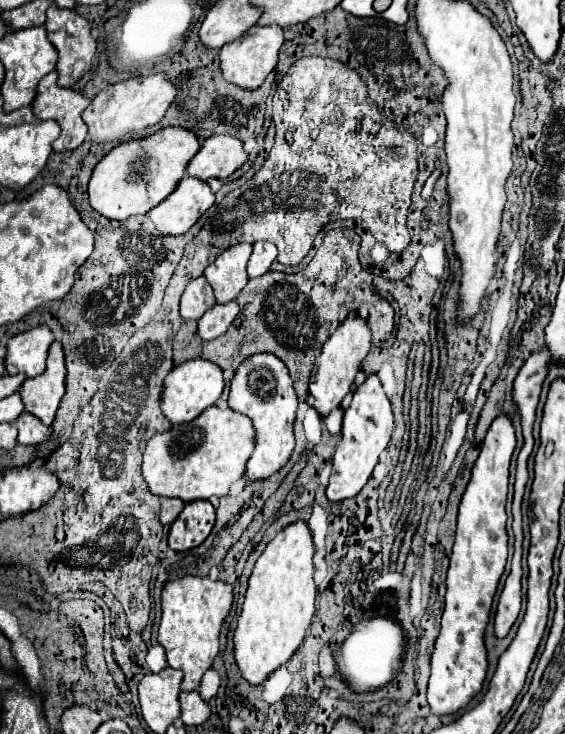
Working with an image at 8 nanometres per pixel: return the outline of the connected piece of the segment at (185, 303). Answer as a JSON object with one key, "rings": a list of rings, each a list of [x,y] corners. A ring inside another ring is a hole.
{"rings":[[[197,277],[185,287],[185,291],[181,295],[181,317],[197,321],[215,303],[217,301],[215,301],[215,295],[213,295],[207,279]]]}

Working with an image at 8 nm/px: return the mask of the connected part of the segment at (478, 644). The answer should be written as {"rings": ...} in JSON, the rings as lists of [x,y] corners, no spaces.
{"rings":[[[497,417],[485,437],[481,453],[473,465],[471,481],[459,505],[459,523],[451,565],[447,573],[445,611],[441,619],[441,633],[435,641],[431,657],[431,679],[427,687],[427,703],[439,717],[453,715],[463,709],[483,689],[489,661],[485,649],[485,629],[493,595],[507,563],[507,487],[509,463],[515,449],[515,429],[511,421]]]}

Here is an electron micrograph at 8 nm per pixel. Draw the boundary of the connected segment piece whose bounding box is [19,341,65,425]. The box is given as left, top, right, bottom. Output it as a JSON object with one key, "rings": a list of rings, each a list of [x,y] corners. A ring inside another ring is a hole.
{"rings":[[[59,341],[49,347],[45,365],[41,375],[23,381],[19,393],[25,411],[39,417],[43,425],[51,425],[59,401],[65,395],[65,357]]]}

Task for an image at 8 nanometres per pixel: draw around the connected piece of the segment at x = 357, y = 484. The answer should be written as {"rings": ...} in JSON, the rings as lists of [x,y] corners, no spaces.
{"rings":[[[369,375],[367,381],[355,389],[353,401],[351,401],[349,409],[345,409],[341,441],[333,455],[333,473],[331,473],[329,485],[327,485],[329,501],[335,503],[335,501],[355,497],[363,489],[363,485],[369,481],[375,465],[379,463],[381,451],[389,445],[391,433],[393,433],[391,403],[381,387],[379,377]]]}

